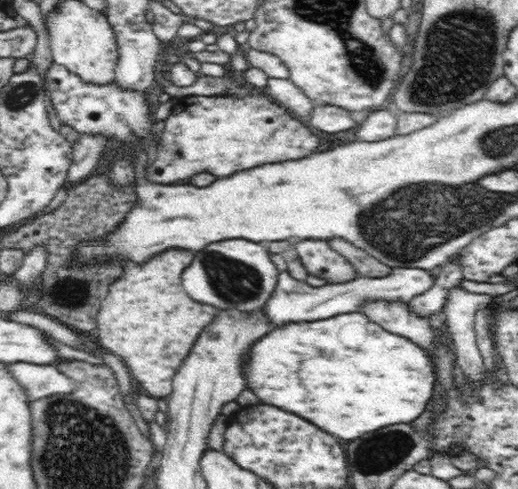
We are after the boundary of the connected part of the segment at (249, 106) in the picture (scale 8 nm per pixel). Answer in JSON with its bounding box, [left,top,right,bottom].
[146,95,318,184]

